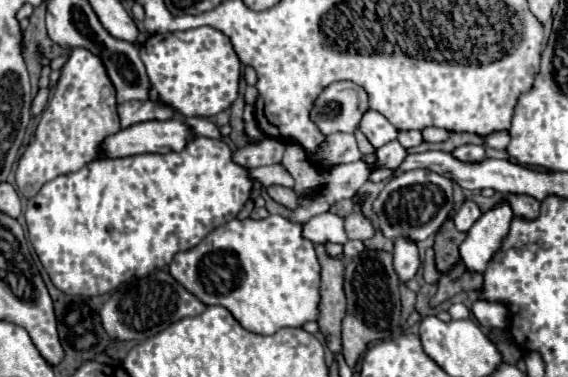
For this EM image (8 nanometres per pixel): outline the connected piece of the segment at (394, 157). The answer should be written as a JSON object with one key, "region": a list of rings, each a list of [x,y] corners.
{"region":[[[390,141],[376,151],[376,157],[378,161],[382,161],[382,165],[390,165],[390,169],[396,169],[404,161],[406,149],[398,141]]]}

